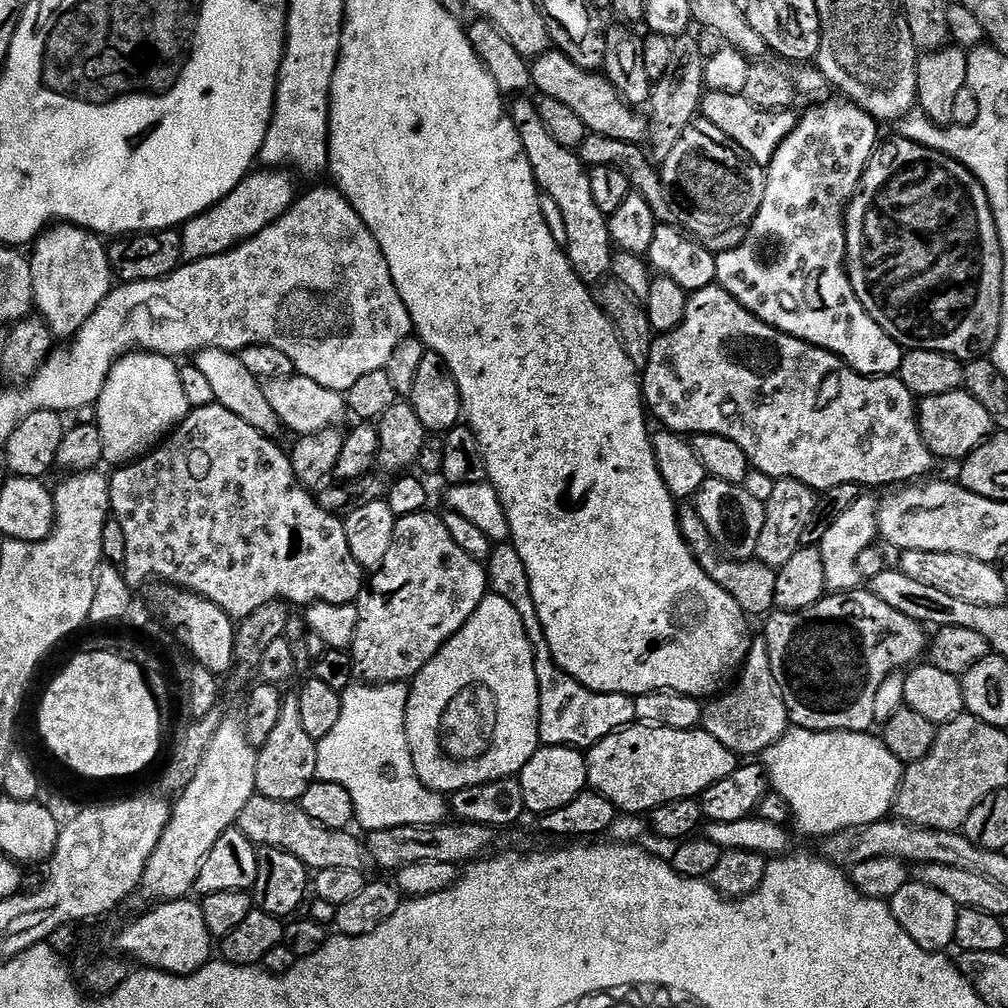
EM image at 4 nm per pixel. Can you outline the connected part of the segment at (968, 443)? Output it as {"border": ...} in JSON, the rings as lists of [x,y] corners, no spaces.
{"border":[[[963,390],[923,397],[916,409],[916,421],[933,457],[940,459],[941,456],[944,460],[956,460],[955,462],[966,459],[994,431],[990,414],[986,414],[982,402]]]}

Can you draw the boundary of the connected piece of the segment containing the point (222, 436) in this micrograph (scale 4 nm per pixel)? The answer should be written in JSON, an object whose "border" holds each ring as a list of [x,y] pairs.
{"border":[[[218,403],[205,408],[192,408],[186,419],[177,424],[174,431],[163,442],[156,445],[146,456],[132,461],[115,469],[111,473],[108,485],[110,486],[111,515],[122,526],[126,537],[126,558],[122,565],[125,582],[133,590],[139,590],[151,576],[157,576],[160,582],[168,586],[193,592],[210,602],[228,615],[233,622],[241,622],[248,615],[254,614],[259,607],[271,600],[285,601],[289,605],[301,604],[355,604],[360,593],[366,588],[366,572],[354,558],[350,550],[350,542],[346,538],[344,520],[335,512],[322,510],[317,497],[311,491],[297,482],[292,469],[292,458],[276,445],[277,441],[263,432],[254,430],[250,422],[242,422],[238,414],[230,414]]]}

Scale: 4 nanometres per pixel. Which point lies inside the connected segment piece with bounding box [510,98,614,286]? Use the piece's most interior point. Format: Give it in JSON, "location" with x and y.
{"location":[559,173]}

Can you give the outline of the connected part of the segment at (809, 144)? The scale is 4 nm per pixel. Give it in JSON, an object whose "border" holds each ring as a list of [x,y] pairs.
{"border":[[[828,98],[823,102],[813,103],[809,107],[812,109],[805,116],[801,115],[797,119],[796,129],[784,139],[782,146],[778,146],[774,158],[766,166],[766,194],[762,198],[762,206],[758,210],[758,214],[747,229],[747,232],[749,231],[748,237],[737,248],[732,248],[729,252],[724,253],[721,251],[717,255],[716,279],[720,287],[726,289],[742,306],[746,306],[746,310],[750,310],[758,319],[766,322],[772,328],[776,328],[779,332],[797,336],[799,340],[817,344],[819,348],[825,348],[828,352],[839,356],[849,368],[852,368],[855,372],[862,373],[863,376],[895,376],[899,373],[902,366],[905,349],[896,344],[894,338],[890,338],[890,334],[886,334],[886,330],[882,330],[878,326],[878,322],[874,322],[874,318],[870,318],[870,314],[864,309],[862,302],[858,302],[846,267],[848,251],[846,250],[844,218],[848,211],[848,203],[852,201],[852,195],[855,194],[857,186],[860,185],[862,174],[866,170],[873,152],[878,147],[878,139],[876,140],[878,122],[869,112],[862,110],[858,105],[852,103],[851,100],[847,98],[832,99]]]}

